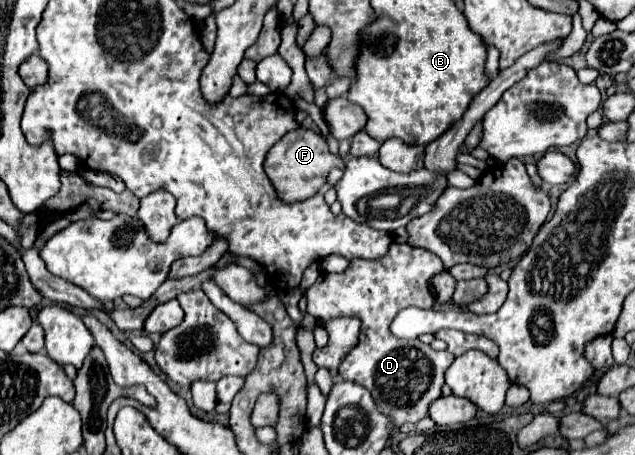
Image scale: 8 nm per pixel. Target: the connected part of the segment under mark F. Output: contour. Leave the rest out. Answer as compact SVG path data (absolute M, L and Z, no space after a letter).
M298 128L282 136L282 140L278 140L278 144L274 144L274 148L268 152L264 162L266 176L276 188L278 198L286 204L302 202L318 194L318 190L326 184L326 178L334 166L342 166L342 160L328 150L328 144L322 140L318 132L306 128Z

